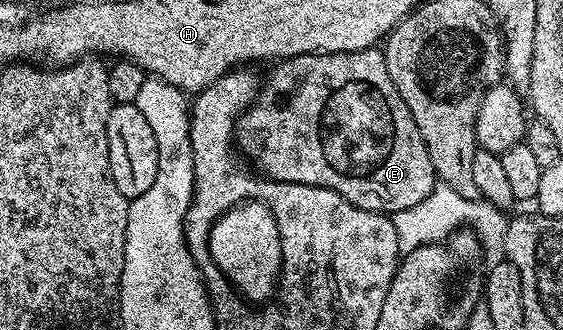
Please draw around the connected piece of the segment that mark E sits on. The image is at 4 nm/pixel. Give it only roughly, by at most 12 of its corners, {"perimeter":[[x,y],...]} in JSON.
{"perimeter":[[381,48],[279,60],[234,126],[261,176],[387,215],[436,178]]}

